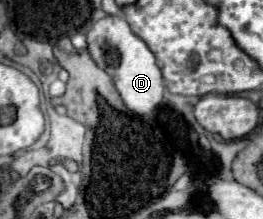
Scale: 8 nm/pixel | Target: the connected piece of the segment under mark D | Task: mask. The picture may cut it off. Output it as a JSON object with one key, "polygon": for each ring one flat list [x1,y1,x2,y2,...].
{"polygon":[[105,16,93,24,93,28,87,32,87,52,95,60,99,68,105,68,105,72,113,78,115,88,119,90,125,106,133,114,149,114,157,106,165,104,165,94,169,92,163,72,159,70,155,62,155,54,147,48,147,44,131,30,127,20,121,16]]}

